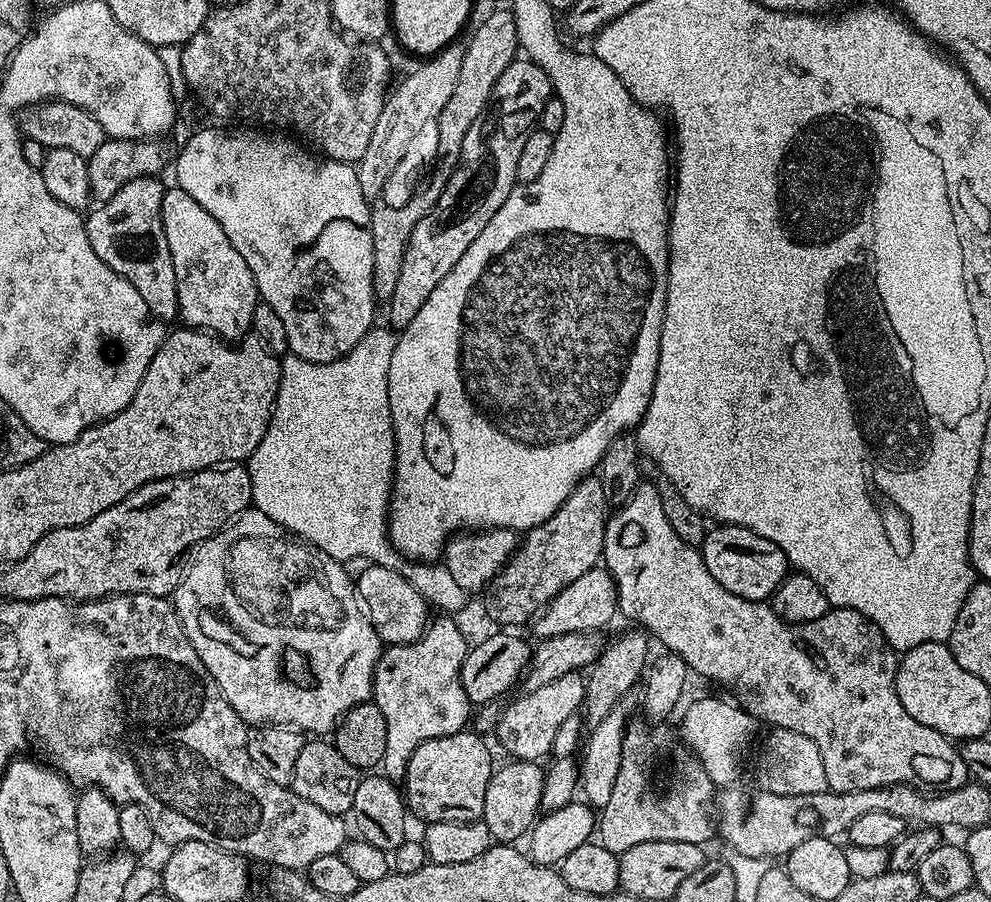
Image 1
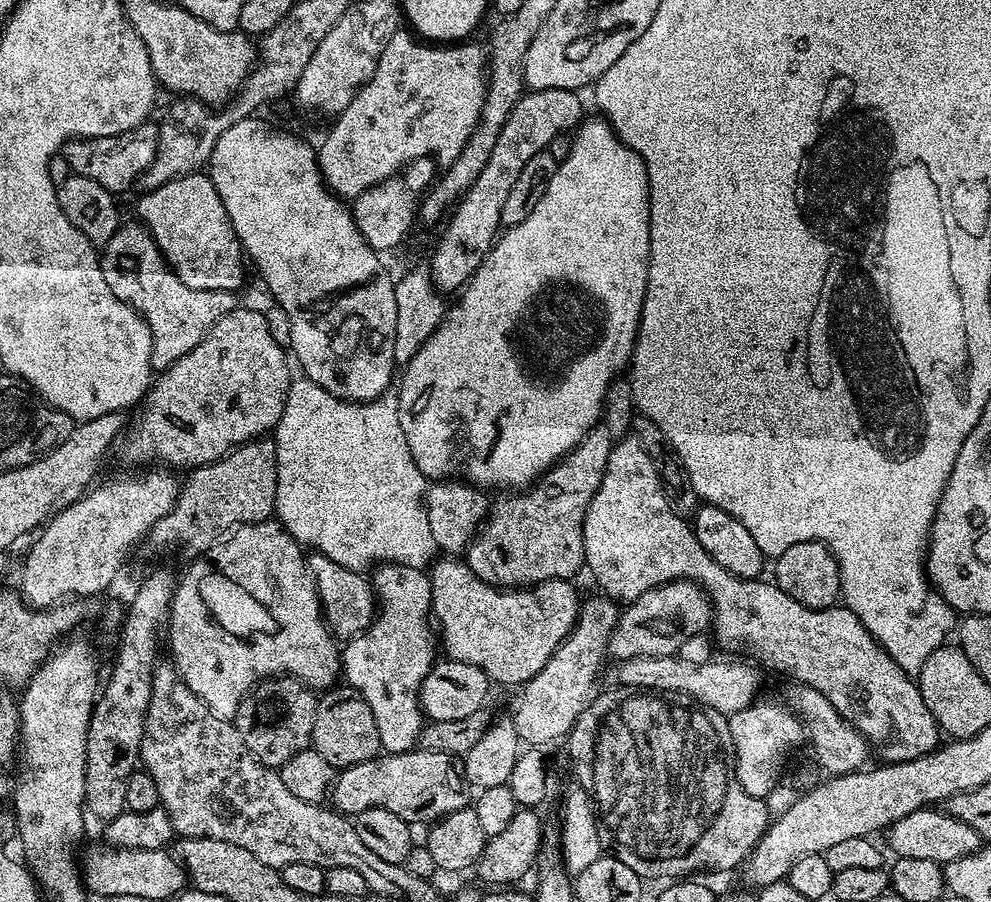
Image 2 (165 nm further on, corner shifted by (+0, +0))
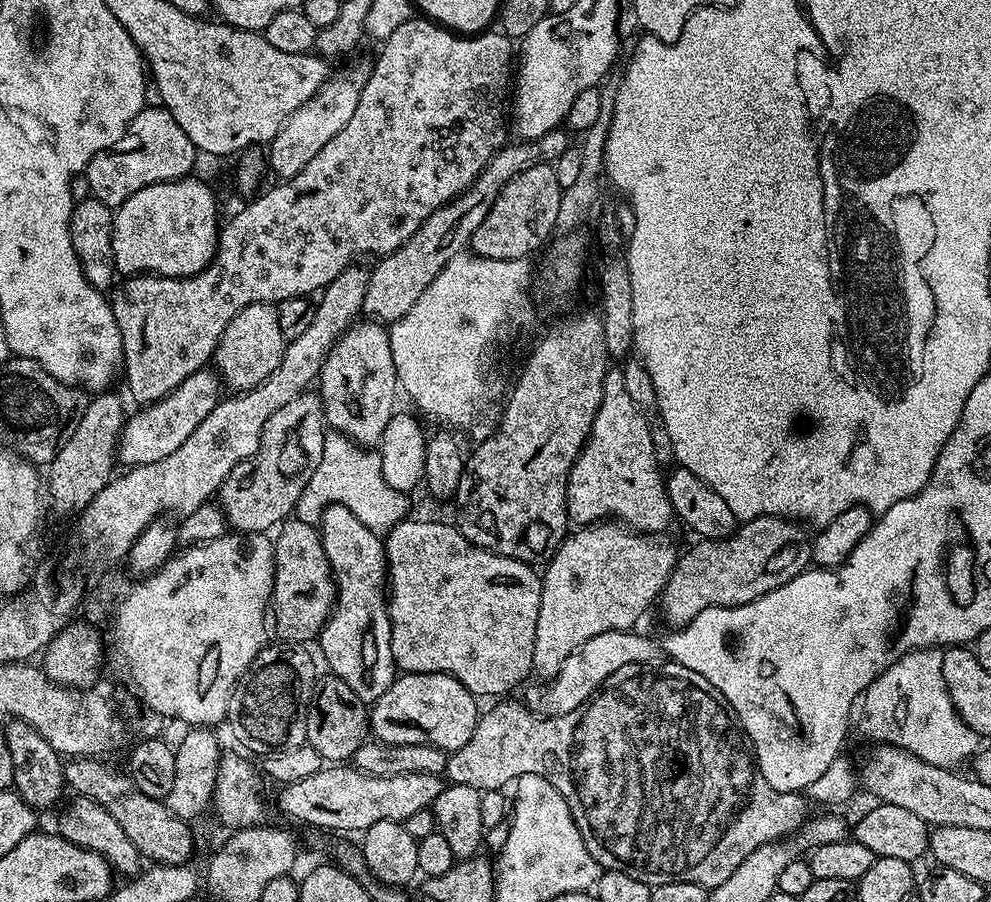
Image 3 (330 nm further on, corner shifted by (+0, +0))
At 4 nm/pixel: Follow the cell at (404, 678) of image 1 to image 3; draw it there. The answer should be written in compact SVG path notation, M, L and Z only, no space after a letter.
M332 504L320 515L318 531L336 578L336 604L320 631L320 652L331 675L342 678L358 698L375 702L390 690L398 675L392 653L392 623L388 617L386 589L390 581L384 540L341 504Z

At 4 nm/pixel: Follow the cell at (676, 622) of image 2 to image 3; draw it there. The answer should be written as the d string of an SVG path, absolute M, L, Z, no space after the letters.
M759 516L753 520L743 521L736 533L724 540L700 540L677 559L674 570L660 594L658 608L664 611L666 619L672 626L683 626L698 618L702 610L711 608L729 608L742 606L746 602L754 602L762 598L762 594L770 594L770 590L781 588L790 582L798 573L809 567L812 559L812 542L803 523L789 520L786 516Z

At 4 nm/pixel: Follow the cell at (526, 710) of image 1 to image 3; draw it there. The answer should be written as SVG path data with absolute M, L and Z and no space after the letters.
M619 522L580 526L565 536L560 549L547 561L548 569L542 572L542 598L532 651L535 675L554 677L562 670L562 662L590 638L614 630L627 632L639 625L640 615L659 601L676 565L678 551L668 538Z

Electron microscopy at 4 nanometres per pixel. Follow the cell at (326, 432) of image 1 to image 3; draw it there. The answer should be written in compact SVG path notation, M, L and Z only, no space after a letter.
M329 431L324 437L322 462L318 462L314 474L310 474L310 482L306 482L306 486L298 498L294 516L295 519L307 524L319 525L320 515L327 508L332 504L341 504L346 506L346 510L350 510L350 514L354 514L354 518L358 518L358 522L372 528L377 534L384 534L409 515L408 499L409 497L405 493L394 490L388 485L386 478L382 478L382 462L380 461L379 451L369 450L340 432Z

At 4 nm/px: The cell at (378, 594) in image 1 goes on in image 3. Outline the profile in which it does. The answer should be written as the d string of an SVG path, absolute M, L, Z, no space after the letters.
M295 518L285 520L275 533L272 553L276 563L270 605L274 628L276 624L277 634L284 639L281 641L292 646L307 645L307 640L319 637L336 604L336 578L330 570L317 525Z

